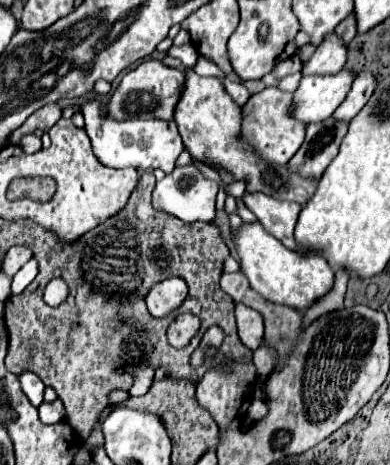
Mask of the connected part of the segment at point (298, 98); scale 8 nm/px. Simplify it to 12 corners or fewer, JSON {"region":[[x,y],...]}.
{"region":[[346,69],[302,77],[288,107],[306,125],[328,119],[348,95]]}

